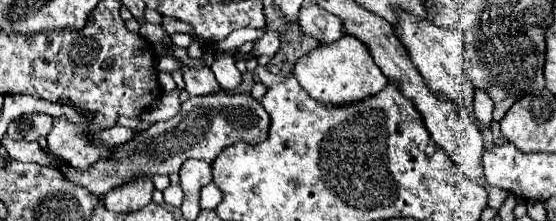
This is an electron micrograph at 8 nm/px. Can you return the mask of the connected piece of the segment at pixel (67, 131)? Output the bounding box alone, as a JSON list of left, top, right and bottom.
[48,118,108,170]

